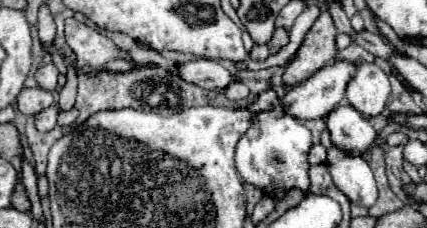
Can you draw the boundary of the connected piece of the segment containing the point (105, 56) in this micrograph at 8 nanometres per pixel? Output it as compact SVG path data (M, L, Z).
M77 18L65 20L65 40L75 52L77 68L83 74L131 72L135 68L133 62L121 58L119 48L107 36Z

